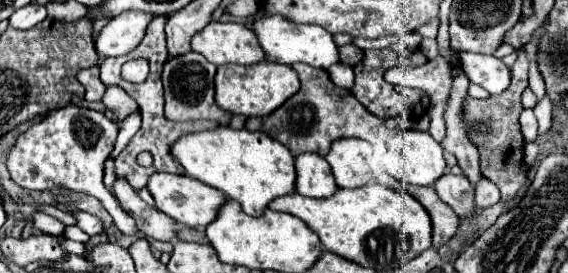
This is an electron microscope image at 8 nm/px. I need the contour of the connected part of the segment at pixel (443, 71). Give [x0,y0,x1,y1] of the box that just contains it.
[385,57,453,143]

